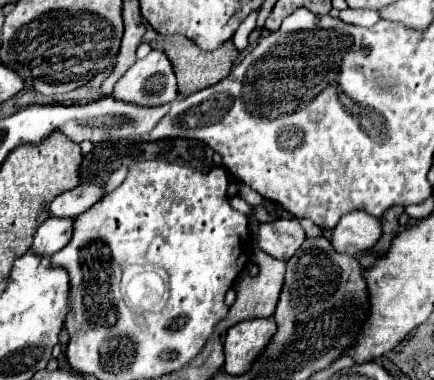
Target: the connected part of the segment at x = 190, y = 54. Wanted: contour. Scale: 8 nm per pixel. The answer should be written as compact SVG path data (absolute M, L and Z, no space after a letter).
M159 35L155 41L151 41L151 47L165 51L167 57L171 59L177 81L179 81L179 95L181 97L187 97L187 95L191 95L191 93L195 93L199 89L205 89L205 87L215 85L221 79L225 79L229 75L233 63L235 63L235 59L239 57L239 51L233 45L233 41L225 41L215 51L201 51L191 39L185 39L183 35L169 35L169 37Z

